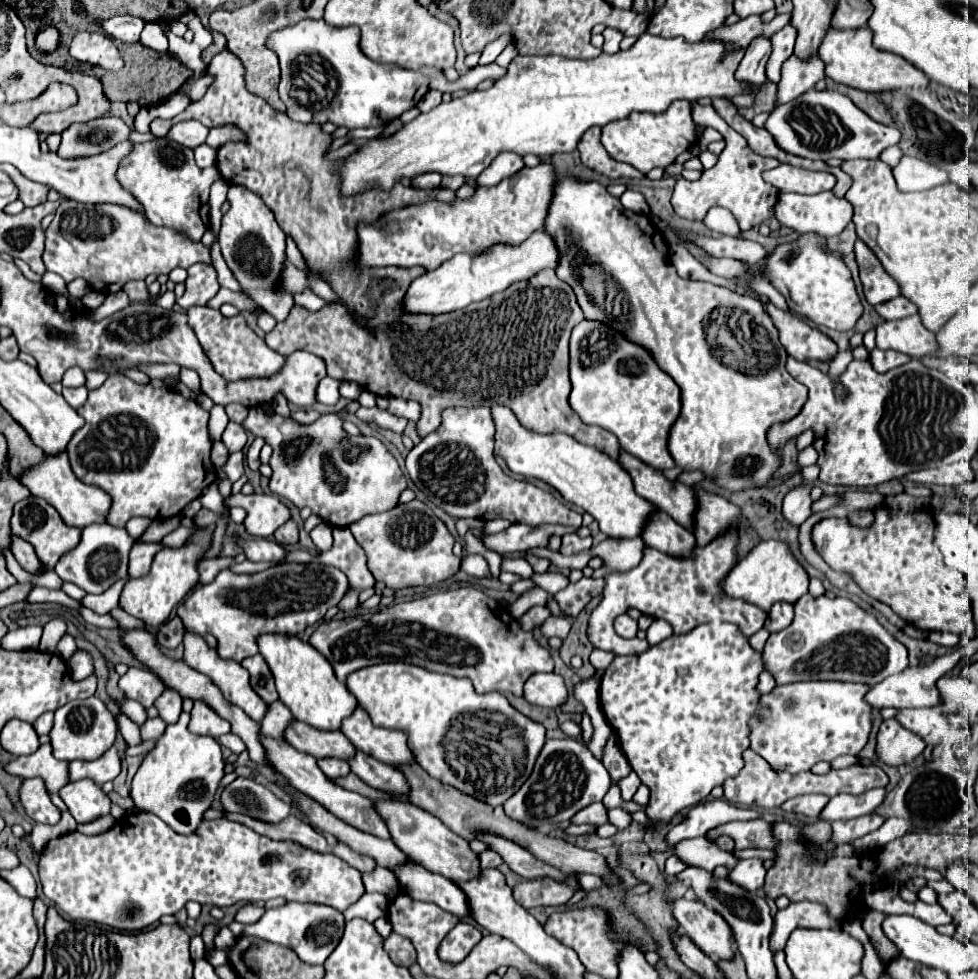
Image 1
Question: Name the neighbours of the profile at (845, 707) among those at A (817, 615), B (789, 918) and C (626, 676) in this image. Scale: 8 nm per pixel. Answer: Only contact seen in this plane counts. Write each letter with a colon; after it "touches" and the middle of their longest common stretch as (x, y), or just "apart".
A: touches (823, 680)
B: apart
C: touches (753, 717)

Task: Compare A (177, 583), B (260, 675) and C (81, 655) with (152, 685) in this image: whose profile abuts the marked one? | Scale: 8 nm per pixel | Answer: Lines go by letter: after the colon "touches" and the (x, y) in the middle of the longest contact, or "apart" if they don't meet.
A: apart
B: apart
C: apart

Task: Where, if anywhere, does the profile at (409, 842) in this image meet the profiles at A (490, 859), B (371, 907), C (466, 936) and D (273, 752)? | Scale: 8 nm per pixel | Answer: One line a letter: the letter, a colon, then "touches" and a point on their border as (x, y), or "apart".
A: touches (479, 862)
B: apart
C: apart
D: touches (383, 818)

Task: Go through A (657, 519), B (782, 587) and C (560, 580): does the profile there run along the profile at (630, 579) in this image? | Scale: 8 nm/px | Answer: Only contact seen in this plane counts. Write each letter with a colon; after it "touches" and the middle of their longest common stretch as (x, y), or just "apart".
A: touches (669, 554)
B: touches (738, 598)
C: apart

